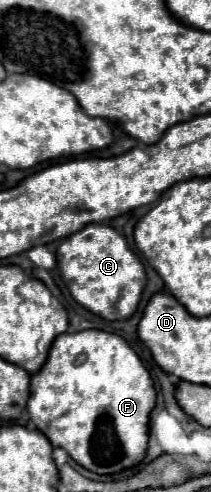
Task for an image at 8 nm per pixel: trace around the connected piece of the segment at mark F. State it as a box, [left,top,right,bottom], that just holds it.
[27,329,157,475]

